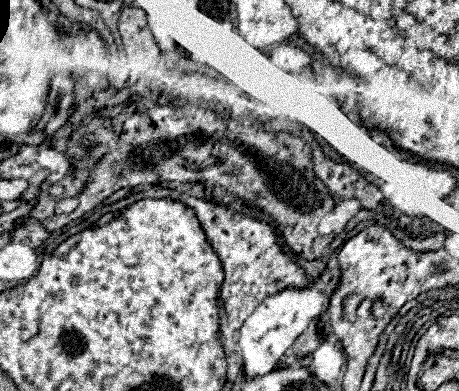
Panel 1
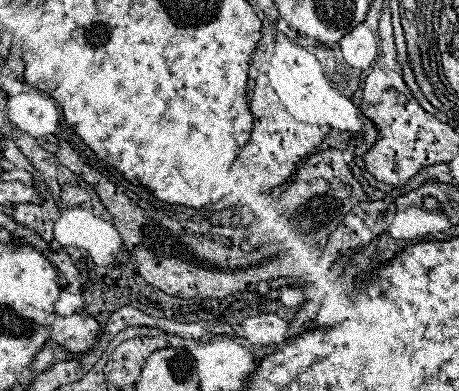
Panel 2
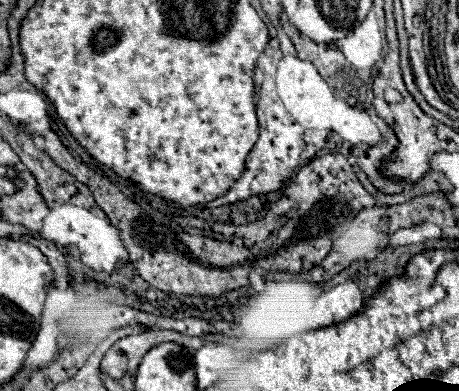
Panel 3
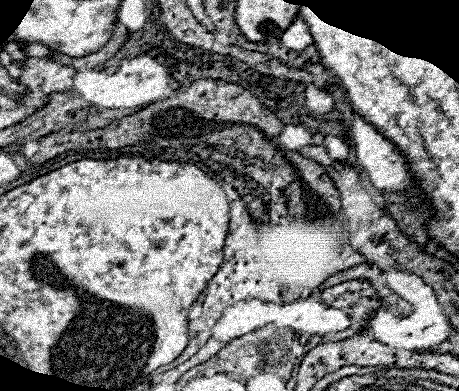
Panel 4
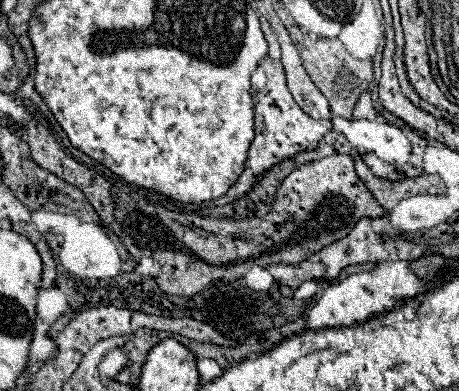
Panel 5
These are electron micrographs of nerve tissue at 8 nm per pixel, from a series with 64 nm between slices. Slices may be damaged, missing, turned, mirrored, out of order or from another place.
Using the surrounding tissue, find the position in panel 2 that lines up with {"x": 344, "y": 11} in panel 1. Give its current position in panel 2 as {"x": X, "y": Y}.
{"x": 315, "y": 382}

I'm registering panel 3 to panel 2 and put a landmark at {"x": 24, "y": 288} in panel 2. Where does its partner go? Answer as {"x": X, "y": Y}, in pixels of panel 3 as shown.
{"x": 19, "y": 284}

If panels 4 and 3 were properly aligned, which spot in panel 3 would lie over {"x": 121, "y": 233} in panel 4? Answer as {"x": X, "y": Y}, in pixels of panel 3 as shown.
{"x": 155, "y": 110}

